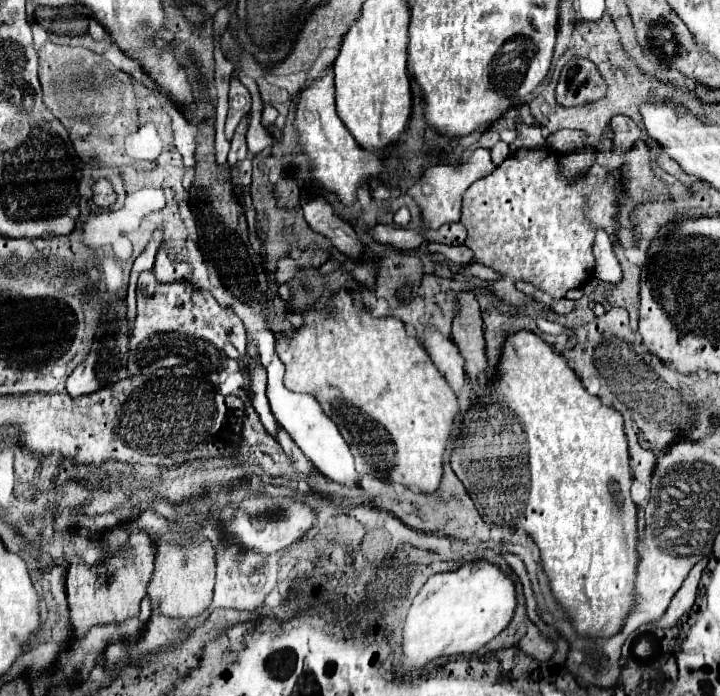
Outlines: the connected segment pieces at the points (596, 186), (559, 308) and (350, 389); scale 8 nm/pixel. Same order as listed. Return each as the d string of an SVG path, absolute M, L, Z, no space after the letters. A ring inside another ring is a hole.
M548 147L520 149L512 153L490 175L472 183L472 187L464 193L460 223L468 231L464 245L474 253L470 265L480 263L494 269L500 275L500 279L490 281L488 287L500 301L512 307L522 307L530 301L536 301L534 297L516 289L518 281L534 285L538 291L548 293L552 299L566 297L568 291L580 289L592 277L590 271L594 271L596 265L596 257L592 251L596 231L602 229L610 237L616 237L620 231L618 223L620 181L622 179L610 167L602 167L602 175L586 173L582 177L566 179L560 173L560 155Z
M562 299L562 301L556 301L552 305L552 311L558 313L558 315L568 315L572 309L578 307L578 301L572 301L572 299Z
M340 291L338 295L334 295L326 307L322 311L318 309L310 309L304 313L304 327L300 327L294 335L290 335L288 339L282 339L278 337L276 339L276 351L278 351L278 357L282 359L282 363L286 365L286 377L284 377L284 385L290 389L290 391L296 391L296 393L308 393L314 395L322 409L326 411L326 415L340 427L340 433L344 435L344 439L348 441L350 445L350 451L356 459L356 471L362 473L362 475L374 475L374 477L382 477L384 481L392 481L392 483L400 483L404 487L410 487L414 491L420 491L420 493L434 493L438 487L440 487L440 481L442 481L442 463L444 463L444 451L448 447L448 441L452 437L452 429L454 429L454 421L456 421L456 415L460 413L458 409L458 401L456 401L456 395L454 391L450 389L448 381L444 379L444 375L436 369L436 365L432 363L432 359L428 357L426 349L418 343L416 337L410 337L404 329L404 323L400 319L394 319L394 317L382 317L382 319L374 319L368 311L364 311L362 307L362 297L360 293L352 295L348 291ZM332 307L336 307L336 315L332 315Z

